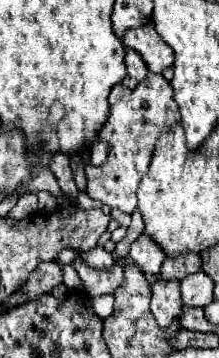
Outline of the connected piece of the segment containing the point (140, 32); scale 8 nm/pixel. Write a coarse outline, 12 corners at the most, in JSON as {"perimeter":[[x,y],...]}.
{"perimeter":[[152,23],[130,29],[124,45],[146,61],[152,73],[174,63],[172,49]]}

